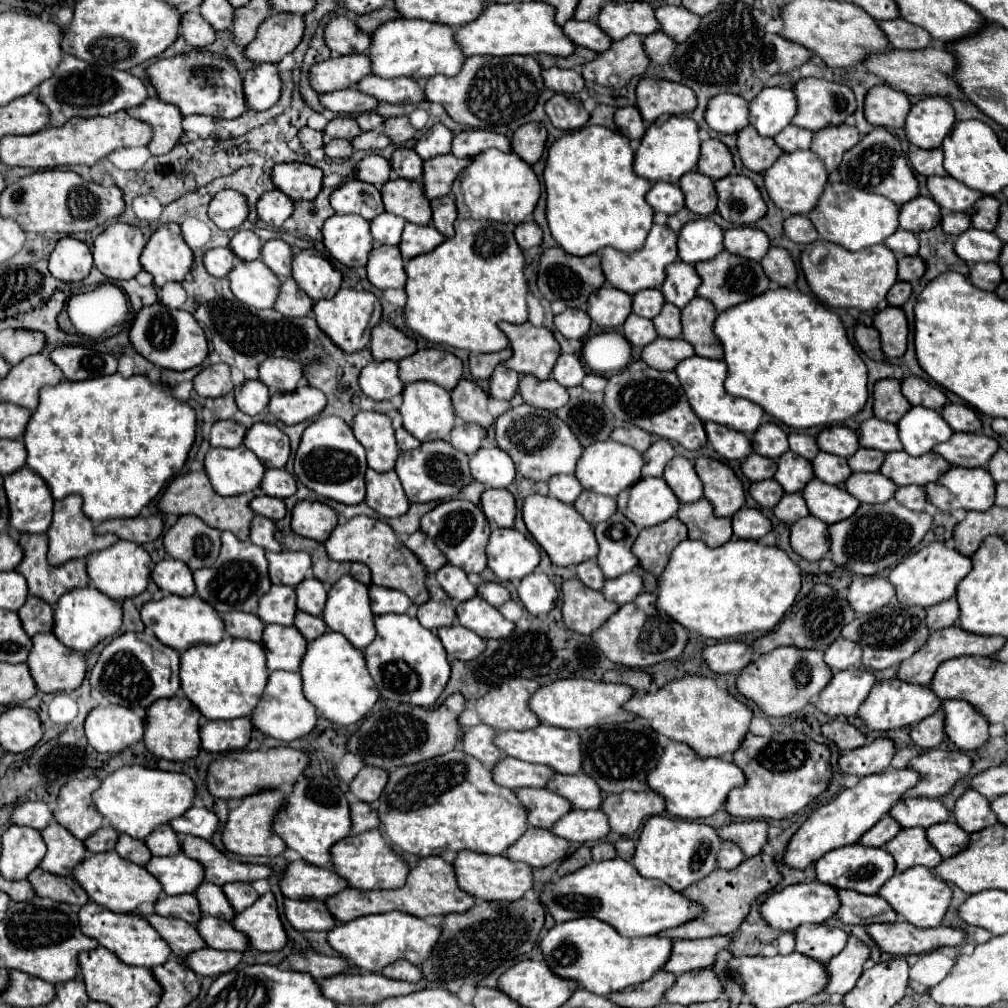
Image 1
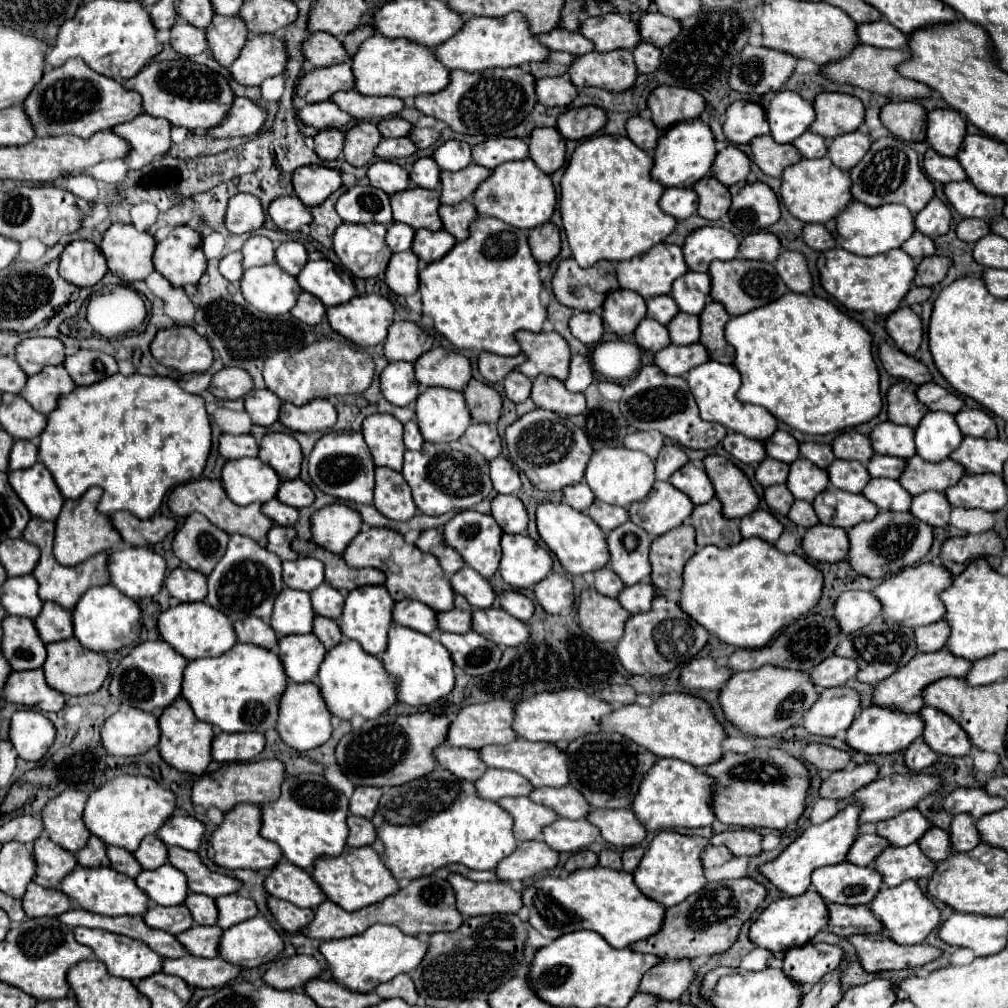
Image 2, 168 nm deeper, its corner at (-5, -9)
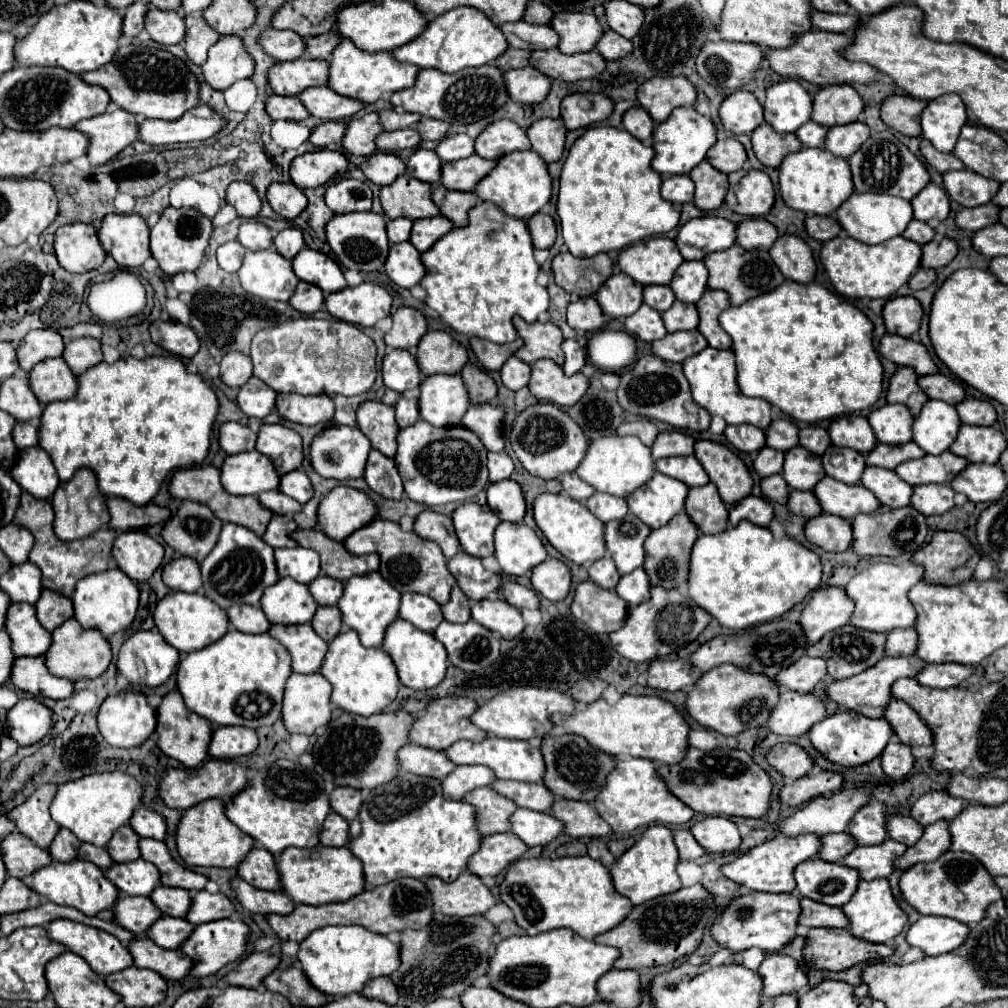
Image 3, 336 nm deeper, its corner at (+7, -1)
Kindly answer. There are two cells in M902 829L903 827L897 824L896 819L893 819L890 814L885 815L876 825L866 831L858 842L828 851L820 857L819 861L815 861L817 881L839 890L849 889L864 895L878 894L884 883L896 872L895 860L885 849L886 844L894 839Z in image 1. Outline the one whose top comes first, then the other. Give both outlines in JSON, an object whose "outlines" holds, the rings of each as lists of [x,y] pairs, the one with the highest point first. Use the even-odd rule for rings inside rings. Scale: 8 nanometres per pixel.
{"outlines":[[[[888,814],[882,817],[871,829],[866,831],[857,843],[868,847],[885,848],[886,844],[890,842],[891,839],[894,839],[902,829],[903,827],[897,824],[896,819],[893,819],[890,814]]],[[[860,843],[828,851],[819,861],[815,861],[814,869],[817,872],[817,881],[836,887],[839,890],[849,889],[864,895],[878,894],[888,879],[896,872],[896,863],[885,848],[868,847]]]]}

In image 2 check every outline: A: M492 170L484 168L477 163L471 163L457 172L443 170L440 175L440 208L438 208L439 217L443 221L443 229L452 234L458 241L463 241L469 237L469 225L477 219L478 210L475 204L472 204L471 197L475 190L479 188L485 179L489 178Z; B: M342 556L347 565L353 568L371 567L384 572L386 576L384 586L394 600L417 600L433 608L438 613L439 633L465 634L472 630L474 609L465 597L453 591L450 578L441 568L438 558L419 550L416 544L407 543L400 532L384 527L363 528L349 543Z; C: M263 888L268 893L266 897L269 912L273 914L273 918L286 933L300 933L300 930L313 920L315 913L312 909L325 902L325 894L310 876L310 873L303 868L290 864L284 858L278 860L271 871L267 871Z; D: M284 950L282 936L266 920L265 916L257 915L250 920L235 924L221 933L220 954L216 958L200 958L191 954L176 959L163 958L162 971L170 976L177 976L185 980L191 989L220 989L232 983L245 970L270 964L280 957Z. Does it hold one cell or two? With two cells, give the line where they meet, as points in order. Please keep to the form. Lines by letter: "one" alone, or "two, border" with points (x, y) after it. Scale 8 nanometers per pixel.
A: two, border (470, 200), (455, 203), (440, 205)
B: two, border (456, 594), (453, 599), (453, 607), (438, 613)
C: two, border (268, 895), (279, 897), (300, 907), (309, 907), (311, 909)
D: two, border (218, 957), (220, 956), (230, 963), (236, 964), (243, 971)

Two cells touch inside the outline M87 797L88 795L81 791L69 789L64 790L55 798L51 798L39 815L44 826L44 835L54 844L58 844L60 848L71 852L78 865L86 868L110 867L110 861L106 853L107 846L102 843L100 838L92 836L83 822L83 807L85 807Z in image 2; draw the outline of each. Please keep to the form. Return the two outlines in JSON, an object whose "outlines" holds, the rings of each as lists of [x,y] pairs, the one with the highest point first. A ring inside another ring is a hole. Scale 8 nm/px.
{"outlines":[[[[64,790],[47,802],[39,815],[46,838],[73,855],[85,847],[92,836],[82,817],[87,797],[81,791]]],[[[90,836],[85,847],[74,854],[77,864],[86,868],[110,867],[106,845],[97,836]]]]}

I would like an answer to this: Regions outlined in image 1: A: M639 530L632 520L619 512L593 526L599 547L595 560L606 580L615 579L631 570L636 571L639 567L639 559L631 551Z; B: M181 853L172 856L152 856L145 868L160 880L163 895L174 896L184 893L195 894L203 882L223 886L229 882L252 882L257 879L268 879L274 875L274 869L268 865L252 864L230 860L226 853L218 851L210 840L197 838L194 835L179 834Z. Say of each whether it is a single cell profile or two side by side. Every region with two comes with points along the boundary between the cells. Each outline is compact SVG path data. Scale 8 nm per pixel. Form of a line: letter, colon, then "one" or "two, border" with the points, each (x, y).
A: one
B: two, border (181, 852), (200, 863), (204, 868), (205, 881)

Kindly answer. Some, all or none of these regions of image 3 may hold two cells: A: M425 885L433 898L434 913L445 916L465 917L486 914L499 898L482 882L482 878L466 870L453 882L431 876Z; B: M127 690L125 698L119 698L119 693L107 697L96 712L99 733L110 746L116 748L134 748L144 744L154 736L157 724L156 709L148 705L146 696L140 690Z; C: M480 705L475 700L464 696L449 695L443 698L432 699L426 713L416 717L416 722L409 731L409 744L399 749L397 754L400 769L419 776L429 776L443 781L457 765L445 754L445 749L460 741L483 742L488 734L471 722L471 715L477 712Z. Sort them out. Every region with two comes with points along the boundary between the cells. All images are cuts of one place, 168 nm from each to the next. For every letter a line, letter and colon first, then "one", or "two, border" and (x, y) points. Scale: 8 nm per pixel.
A: one
B: one
C: two, border (410, 743), (413, 742), (444, 750)

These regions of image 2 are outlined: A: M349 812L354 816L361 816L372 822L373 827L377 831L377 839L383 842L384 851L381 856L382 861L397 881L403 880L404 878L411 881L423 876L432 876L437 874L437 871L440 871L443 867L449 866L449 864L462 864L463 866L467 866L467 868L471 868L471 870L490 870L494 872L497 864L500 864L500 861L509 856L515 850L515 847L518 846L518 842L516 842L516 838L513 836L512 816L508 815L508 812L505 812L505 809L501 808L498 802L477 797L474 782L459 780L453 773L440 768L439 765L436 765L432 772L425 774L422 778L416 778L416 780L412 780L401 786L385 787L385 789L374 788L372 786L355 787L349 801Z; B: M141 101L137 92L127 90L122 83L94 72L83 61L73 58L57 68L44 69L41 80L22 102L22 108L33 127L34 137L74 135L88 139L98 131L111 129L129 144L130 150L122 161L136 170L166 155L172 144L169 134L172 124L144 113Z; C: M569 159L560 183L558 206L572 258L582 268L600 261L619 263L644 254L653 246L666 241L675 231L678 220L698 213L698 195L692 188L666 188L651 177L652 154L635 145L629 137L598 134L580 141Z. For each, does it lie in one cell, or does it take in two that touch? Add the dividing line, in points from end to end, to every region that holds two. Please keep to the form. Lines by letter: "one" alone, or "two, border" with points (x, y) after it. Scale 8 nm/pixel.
A: two, border (382, 789), (376, 810), (369, 820)
B: two, border (143, 113), (141, 112), (131, 120), (118, 123), (109, 128)
C: two, border (666, 188), (658, 199), (658, 205), (677, 220)

